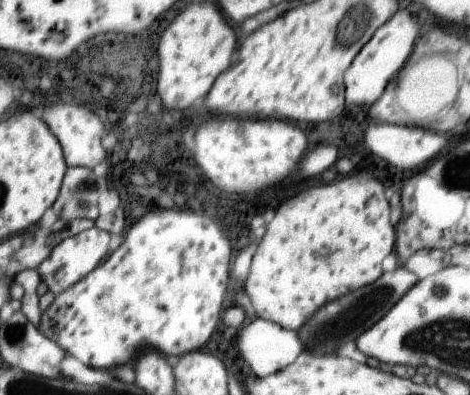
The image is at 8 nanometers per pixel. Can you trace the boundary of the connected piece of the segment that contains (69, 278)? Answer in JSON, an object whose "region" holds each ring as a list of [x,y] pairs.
{"region":[[[92,226],[72,237],[62,239],[55,245],[50,255],[38,264],[39,279],[47,285],[47,289],[50,289],[53,295],[60,295],[98,266],[100,261],[107,257],[108,251],[110,251],[110,234]]]}

